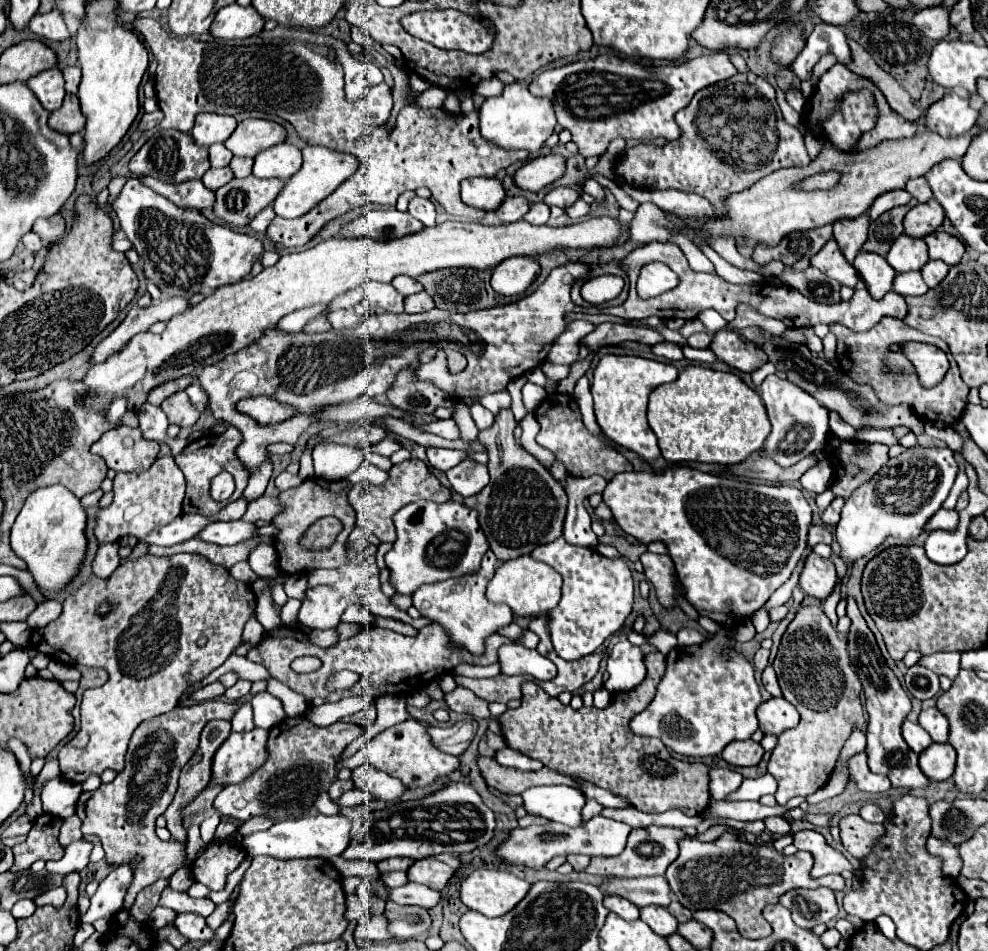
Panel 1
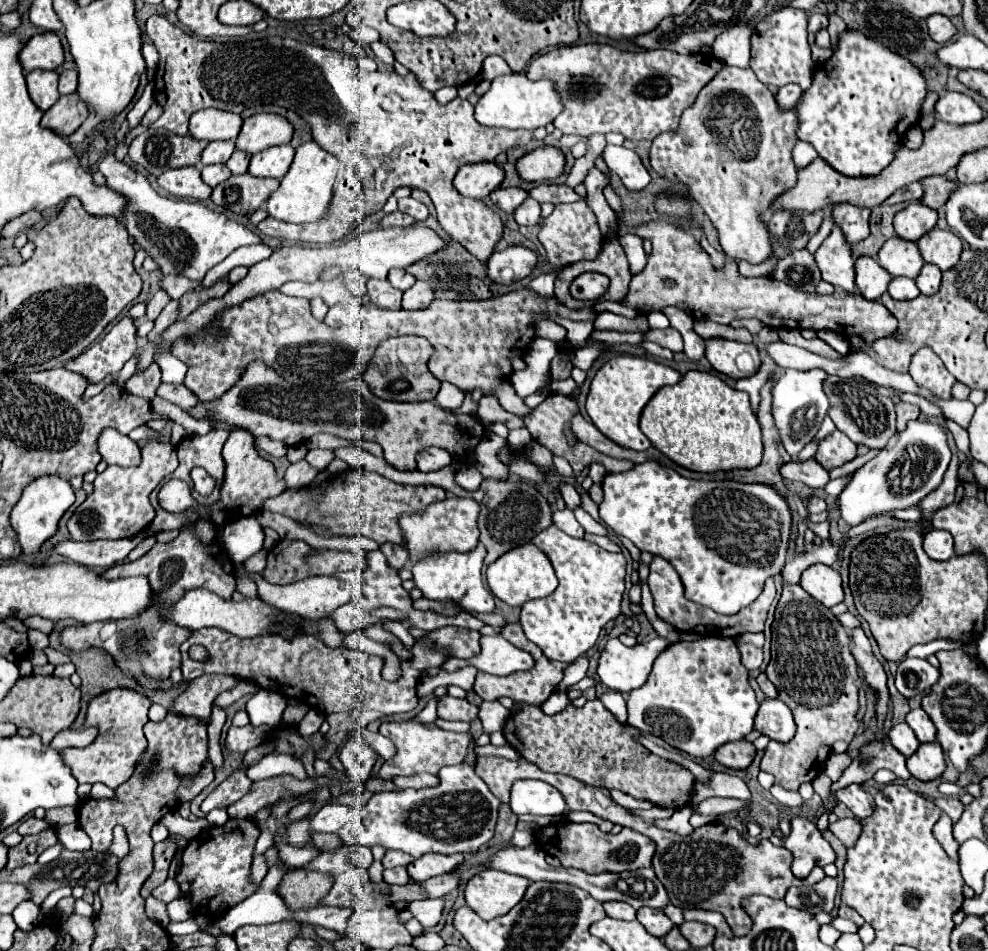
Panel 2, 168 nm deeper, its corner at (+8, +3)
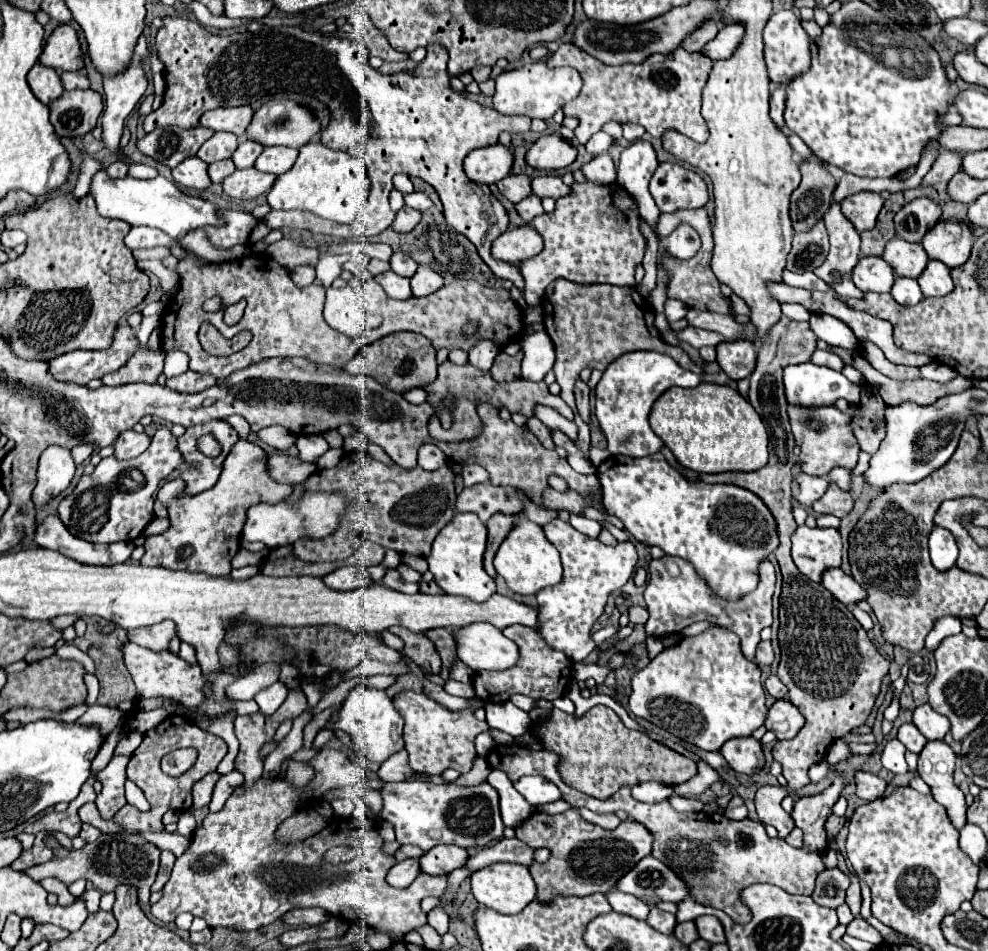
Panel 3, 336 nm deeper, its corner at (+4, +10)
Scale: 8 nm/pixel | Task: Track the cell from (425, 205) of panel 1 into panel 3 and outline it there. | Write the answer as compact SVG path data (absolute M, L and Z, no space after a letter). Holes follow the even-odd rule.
M412 192L412 194L404 196L404 204L410 206L410 208L416 208L420 212L424 212L424 210L428 210L432 206L432 200L426 194L422 194L422 192Z

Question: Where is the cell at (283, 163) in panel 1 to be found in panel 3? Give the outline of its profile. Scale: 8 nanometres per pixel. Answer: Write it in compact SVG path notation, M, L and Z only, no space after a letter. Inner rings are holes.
M270 146L270 148L264 148L264 152L258 156L254 168L260 172L270 172L270 174L280 176L294 166L296 156L298 156L298 150L294 148Z

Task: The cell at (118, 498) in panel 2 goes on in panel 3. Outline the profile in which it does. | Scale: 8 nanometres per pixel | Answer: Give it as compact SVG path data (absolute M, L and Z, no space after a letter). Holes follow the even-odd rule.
M158 428L146 452L132 460L116 460L114 456L102 458L90 476L82 476L74 492L64 498L58 506L60 520L78 538L88 542L118 542L136 540L154 518L152 494L160 480L182 464L178 440L170 428ZM106 490L108 490L108 512L106 512Z

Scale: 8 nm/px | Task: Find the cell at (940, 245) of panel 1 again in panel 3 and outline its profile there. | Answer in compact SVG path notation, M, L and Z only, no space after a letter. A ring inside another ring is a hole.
M940 220L922 240L922 246L932 260L940 260L950 268L964 264L972 248L972 232L968 226L960 226L960 236L950 232L952 222Z

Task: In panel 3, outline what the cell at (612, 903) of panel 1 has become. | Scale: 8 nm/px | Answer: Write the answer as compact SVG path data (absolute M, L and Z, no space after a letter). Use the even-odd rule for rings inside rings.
M610 890L606 894L606 898L608 898L608 904L612 906L614 912L628 914L628 916L634 916L638 920L646 920L646 916L648 916L650 906L644 904L640 898L634 898L634 896L618 892L618 890Z

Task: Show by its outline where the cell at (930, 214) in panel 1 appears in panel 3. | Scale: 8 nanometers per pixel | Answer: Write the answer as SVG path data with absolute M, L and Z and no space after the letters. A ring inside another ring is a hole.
M916 198L908 202L896 216L896 236L906 242L922 242L924 234L940 220L940 206L930 198Z

